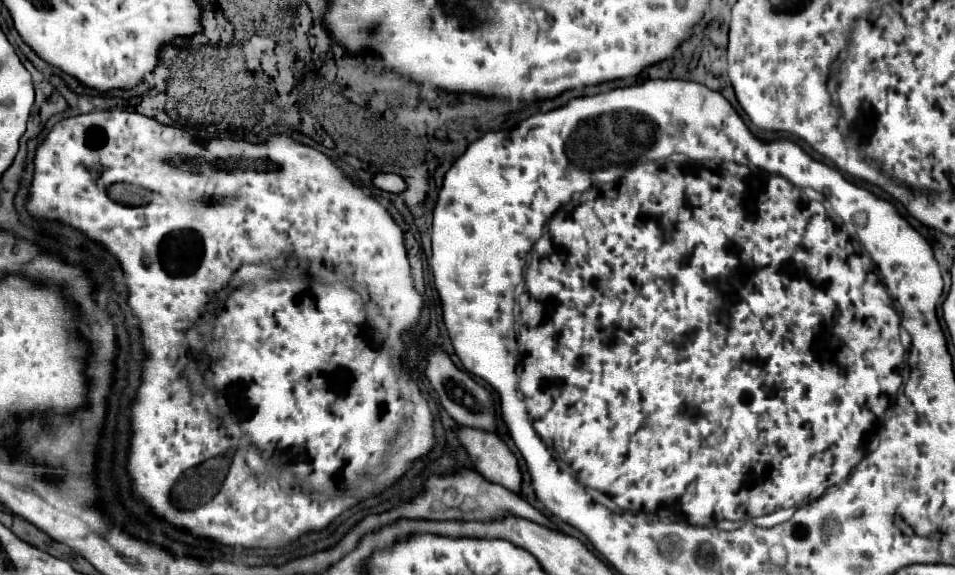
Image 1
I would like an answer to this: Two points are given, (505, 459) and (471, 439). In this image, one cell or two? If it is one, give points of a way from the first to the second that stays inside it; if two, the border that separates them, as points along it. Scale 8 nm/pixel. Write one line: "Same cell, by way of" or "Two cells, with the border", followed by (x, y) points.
Same cell, by way of (474, 444)

